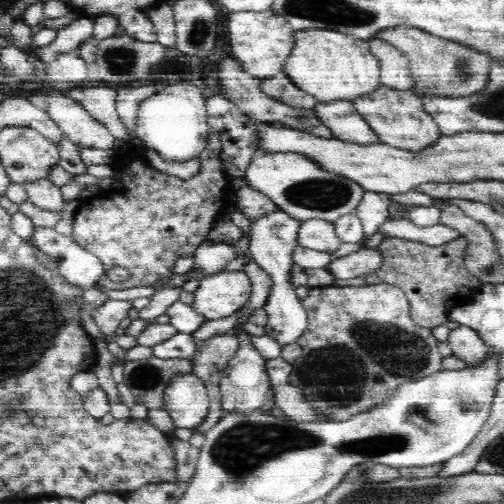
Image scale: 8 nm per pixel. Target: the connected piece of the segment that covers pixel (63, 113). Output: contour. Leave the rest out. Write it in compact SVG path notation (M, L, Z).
M60 91L48 92L48 106L47 113L50 118L56 122L60 130L68 136L69 139L80 147L112 149L112 144L116 140L115 136L97 120L94 120L83 106L80 106L75 100L68 98Z

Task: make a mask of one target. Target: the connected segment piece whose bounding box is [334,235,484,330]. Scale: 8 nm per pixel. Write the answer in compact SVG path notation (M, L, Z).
M458 236L445 243L430 246L424 242L400 237L385 237L378 247L382 253L382 268L371 274L352 278L348 281L334 282L336 287L354 287L385 283L398 286L408 298L412 320L417 326L432 329L445 324L452 308L466 307L476 300L476 292L484 284L470 275L465 266L468 241L465 236Z

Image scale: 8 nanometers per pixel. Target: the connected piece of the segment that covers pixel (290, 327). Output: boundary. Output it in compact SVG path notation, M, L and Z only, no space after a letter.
M274 210L272 214L261 215L260 218L251 223L249 232L249 250L251 260L258 267L264 270L264 273L272 279L272 290L266 300L266 304L261 310L268 315L268 321L265 325L266 335L274 338L283 347L296 343L308 327L308 314L302 307L301 300L296 296L296 290L293 288L291 277L293 276L292 267L293 252L297 247L297 238L299 228L302 222L299 219L292 218L286 211Z

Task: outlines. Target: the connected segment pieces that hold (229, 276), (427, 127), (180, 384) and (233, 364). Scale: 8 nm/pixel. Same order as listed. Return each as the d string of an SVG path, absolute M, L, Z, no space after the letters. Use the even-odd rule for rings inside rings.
M242 270L222 271L218 274L212 274L208 278L199 280L200 286L192 293L194 302L189 306L192 310L200 315L204 315L204 319L219 320L233 316L240 311L250 300L252 294L252 280L247 272Z
M381 84L376 90L356 98L353 105L356 112L364 117L366 123L377 134L380 142L390 146L402 150L424 150L443 135L437 122L423 109L422 97L414 94L414 90L398 90Z
M186 373L166 388L163 410L178 428L196 428L208 416L209 396L206 385L196 374Z
M240 321L239 323L231 334L235 331L234 336L238 339L240 346L234 358L231 358L228 362L228 368L224 370L224 374L220 378L221 402L226 414L228 412L245 414L260 410L267 402L266 392L271 388L270 379L265 369L267 360L255 350L251 335L244 330L243 326L246 321Z

